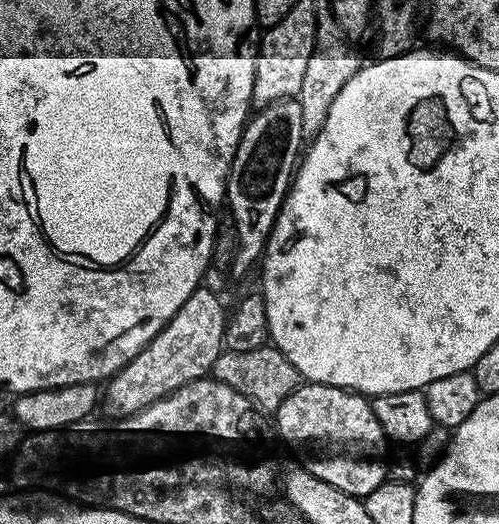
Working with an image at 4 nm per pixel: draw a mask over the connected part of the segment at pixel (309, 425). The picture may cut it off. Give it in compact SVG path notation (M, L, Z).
M302 384L282 400L274 421L281 436L304 453L303 465L318 480L326 480L326 484L361 500L386 480L386 439L365 395L349 392L343 386Z

